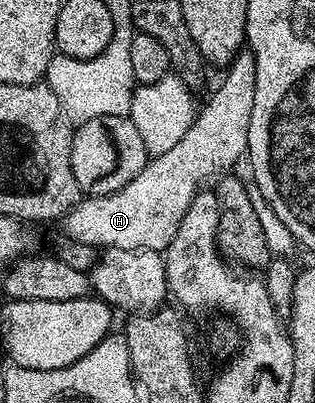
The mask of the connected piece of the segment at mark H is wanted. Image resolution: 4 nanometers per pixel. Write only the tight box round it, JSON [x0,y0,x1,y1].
[62,47,256,252]

